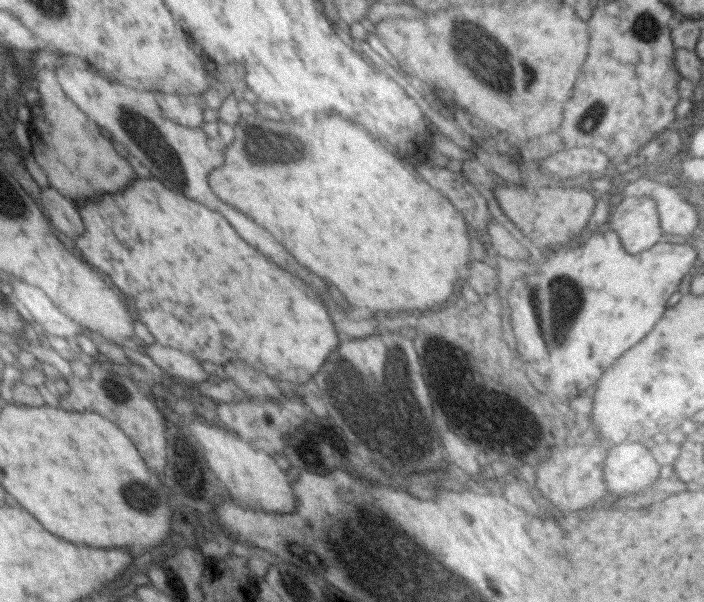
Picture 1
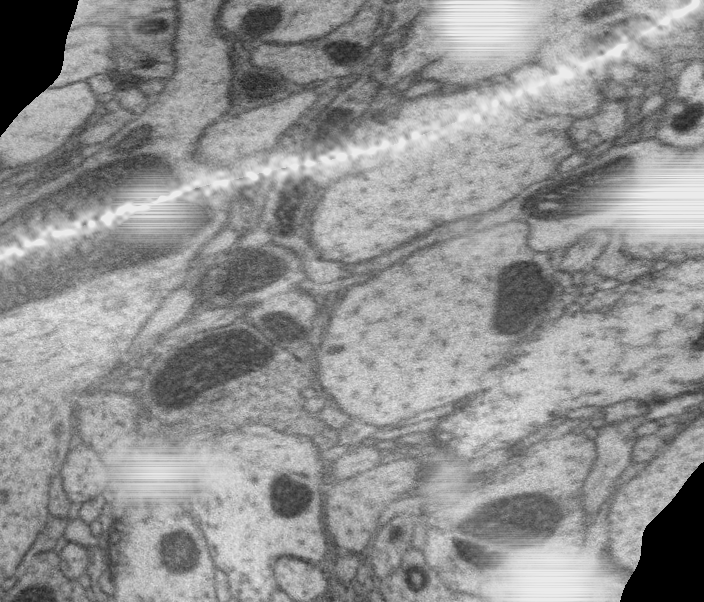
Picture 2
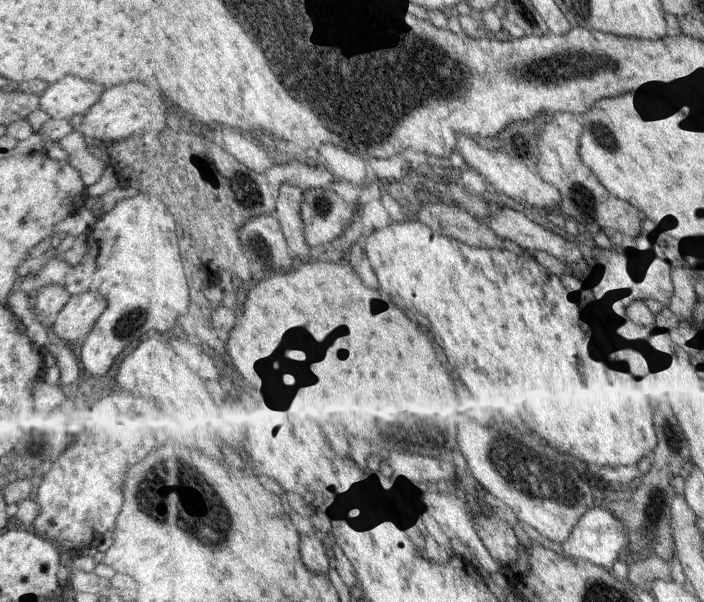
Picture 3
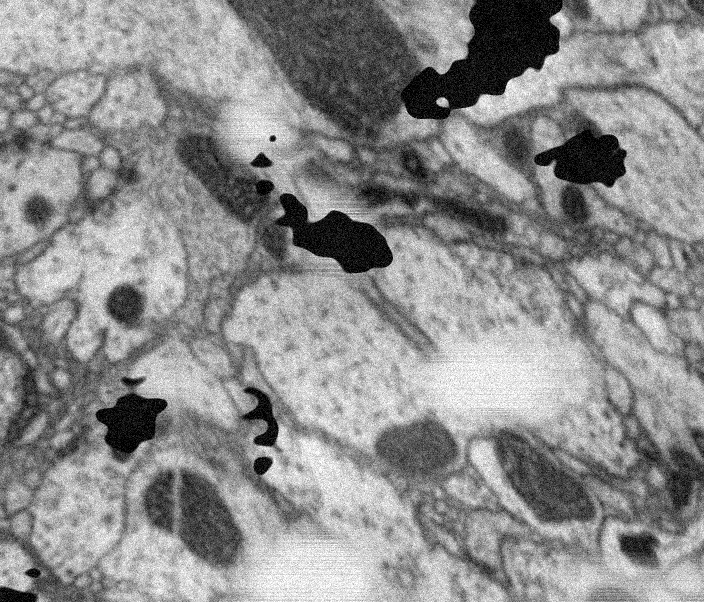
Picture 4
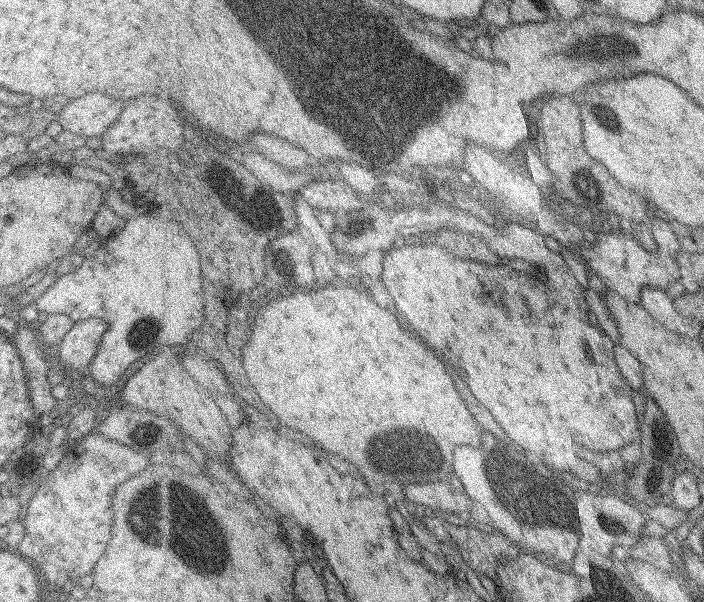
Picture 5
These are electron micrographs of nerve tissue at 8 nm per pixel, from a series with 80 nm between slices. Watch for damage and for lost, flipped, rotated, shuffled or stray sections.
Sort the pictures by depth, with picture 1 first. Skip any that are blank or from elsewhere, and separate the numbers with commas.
1, 2, 4, 5, 3

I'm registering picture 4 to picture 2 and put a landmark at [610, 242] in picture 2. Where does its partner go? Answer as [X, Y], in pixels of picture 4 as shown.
[502, 521]

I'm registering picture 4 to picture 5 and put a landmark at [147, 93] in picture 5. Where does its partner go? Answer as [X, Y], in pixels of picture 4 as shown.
[128, 71]

